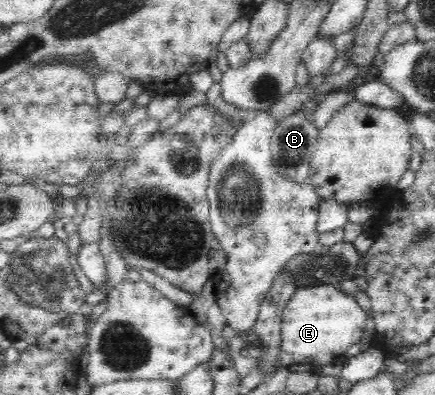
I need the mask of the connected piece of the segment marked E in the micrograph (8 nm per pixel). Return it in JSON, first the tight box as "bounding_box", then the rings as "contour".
{"bounding_box":[281,285,367,369],"contour":[[[333,285],[297,290],[283,311],[281,331],[281,367],[291,369],[295,361],[309,361],[315,355],[343,355],[353,344],[361,341],[367,325],[367,313],[359,307],[355,295],[346,295]]]}

